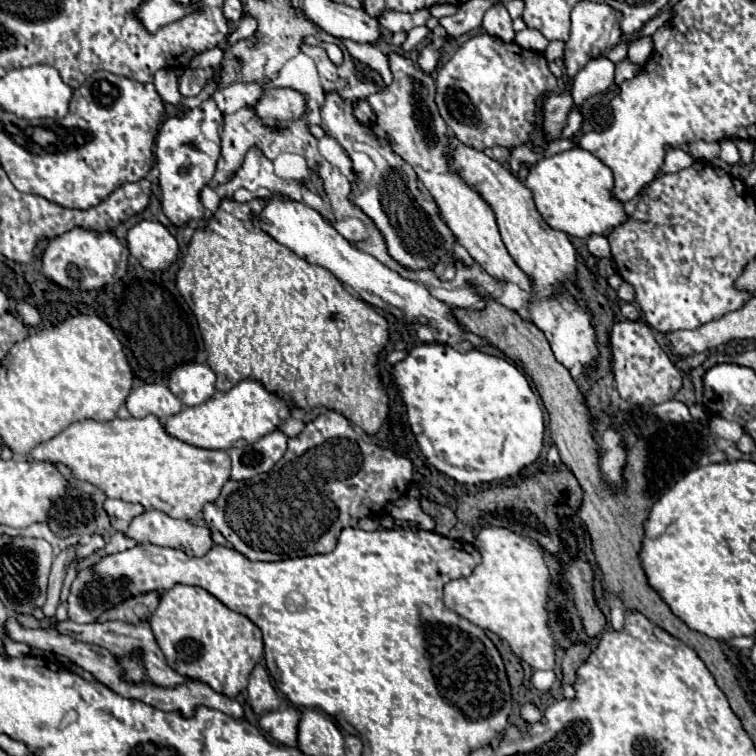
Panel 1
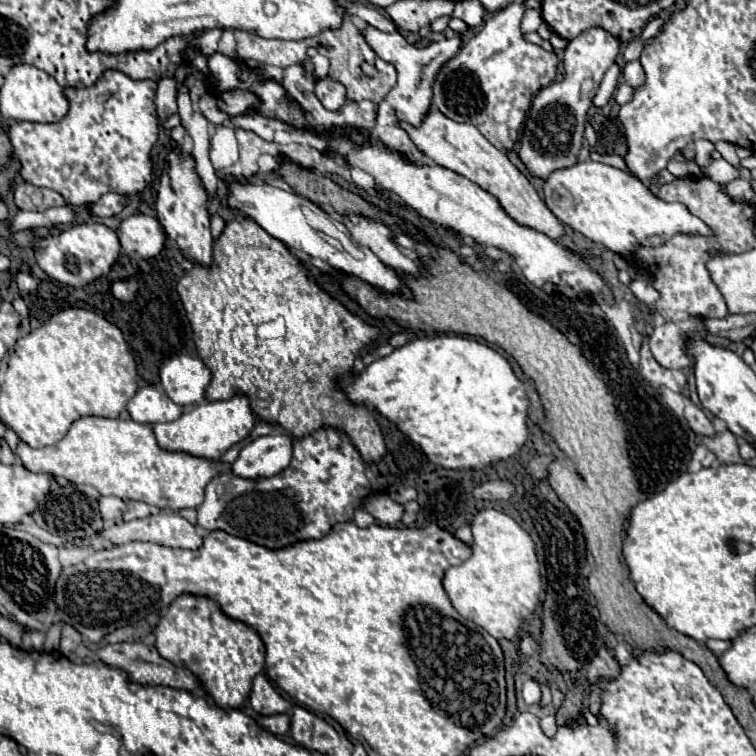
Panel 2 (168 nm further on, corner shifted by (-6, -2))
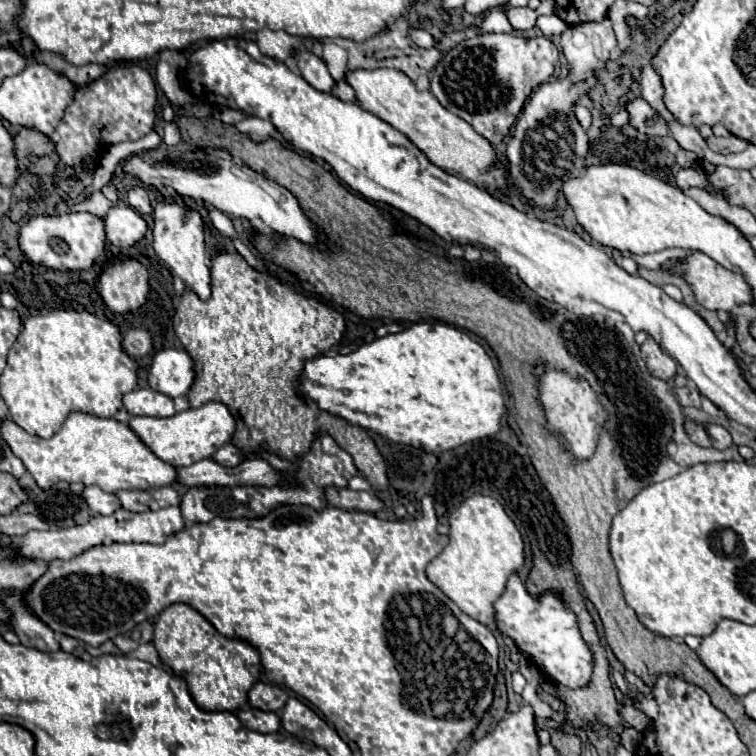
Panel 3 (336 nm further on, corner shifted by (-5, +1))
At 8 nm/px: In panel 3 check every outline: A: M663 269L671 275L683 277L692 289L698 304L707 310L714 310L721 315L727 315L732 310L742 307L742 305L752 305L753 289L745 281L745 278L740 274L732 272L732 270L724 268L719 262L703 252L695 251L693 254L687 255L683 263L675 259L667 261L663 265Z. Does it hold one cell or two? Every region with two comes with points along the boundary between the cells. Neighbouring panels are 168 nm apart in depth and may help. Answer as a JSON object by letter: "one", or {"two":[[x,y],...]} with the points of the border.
{"A":"one"}

